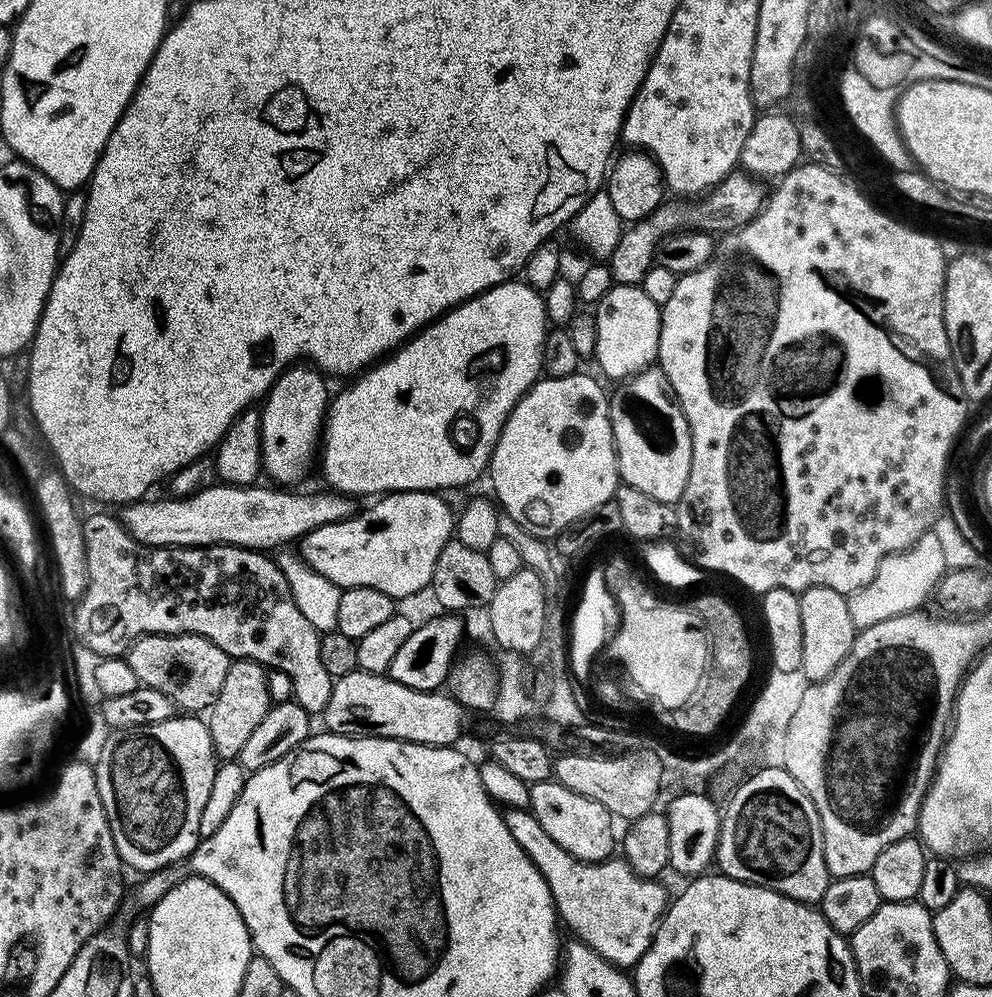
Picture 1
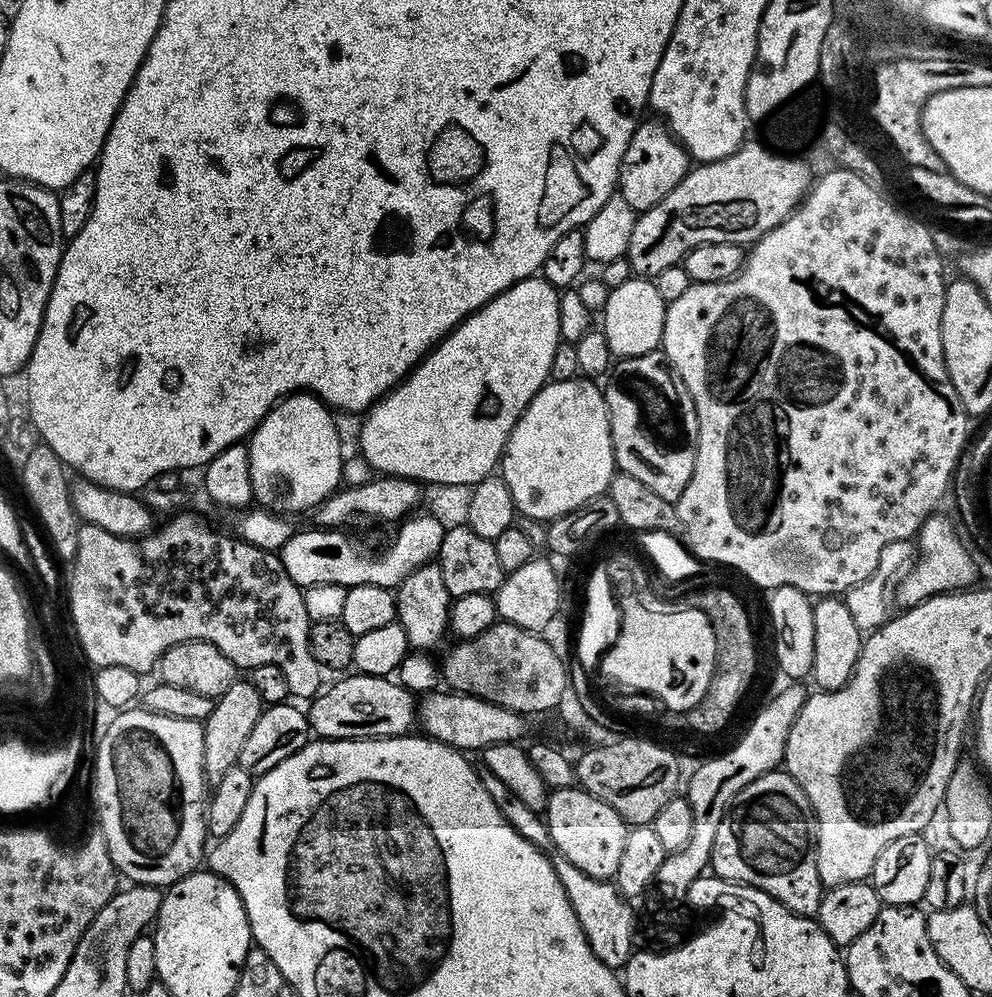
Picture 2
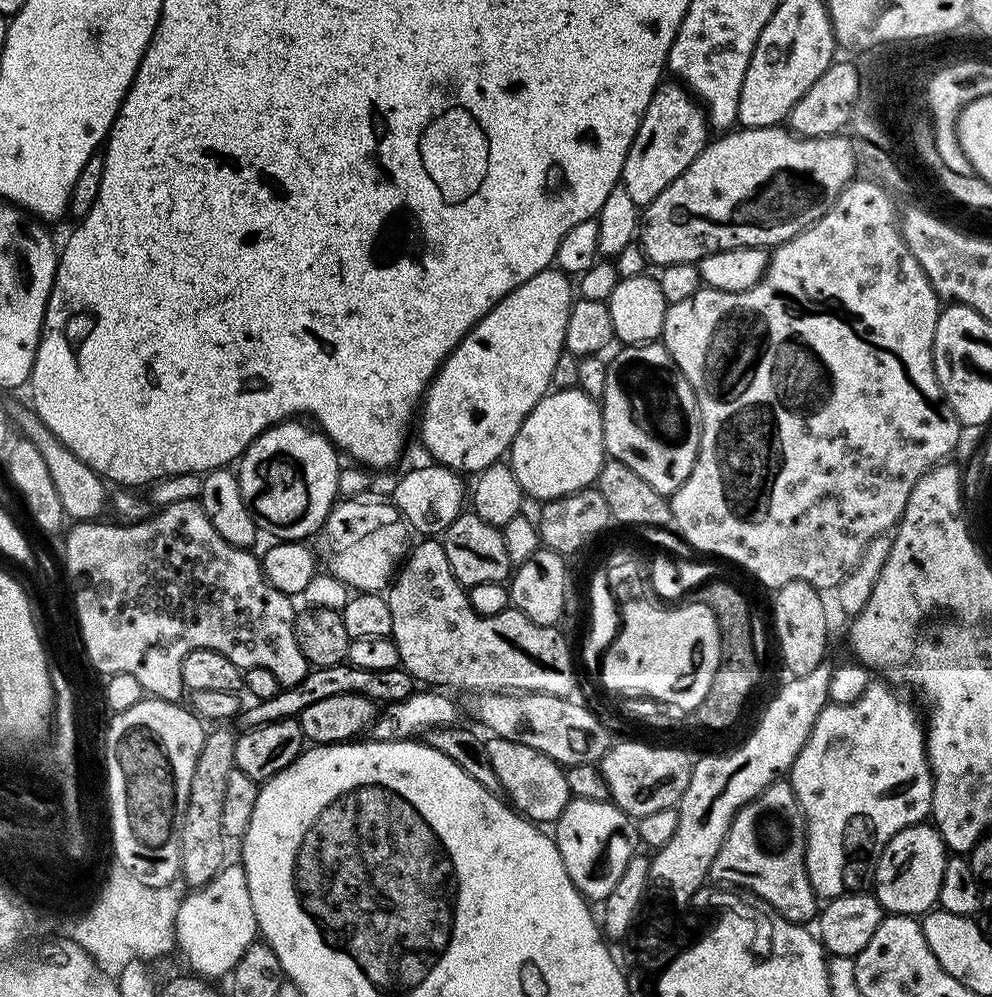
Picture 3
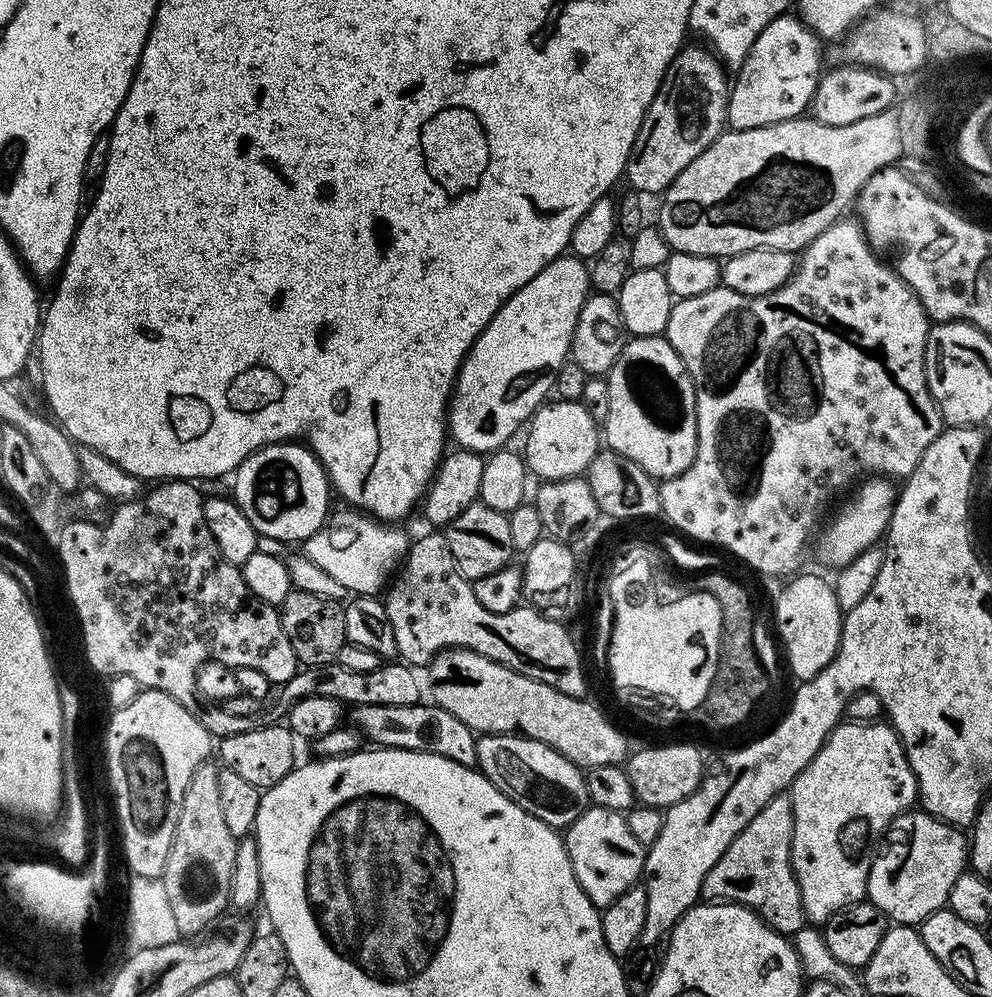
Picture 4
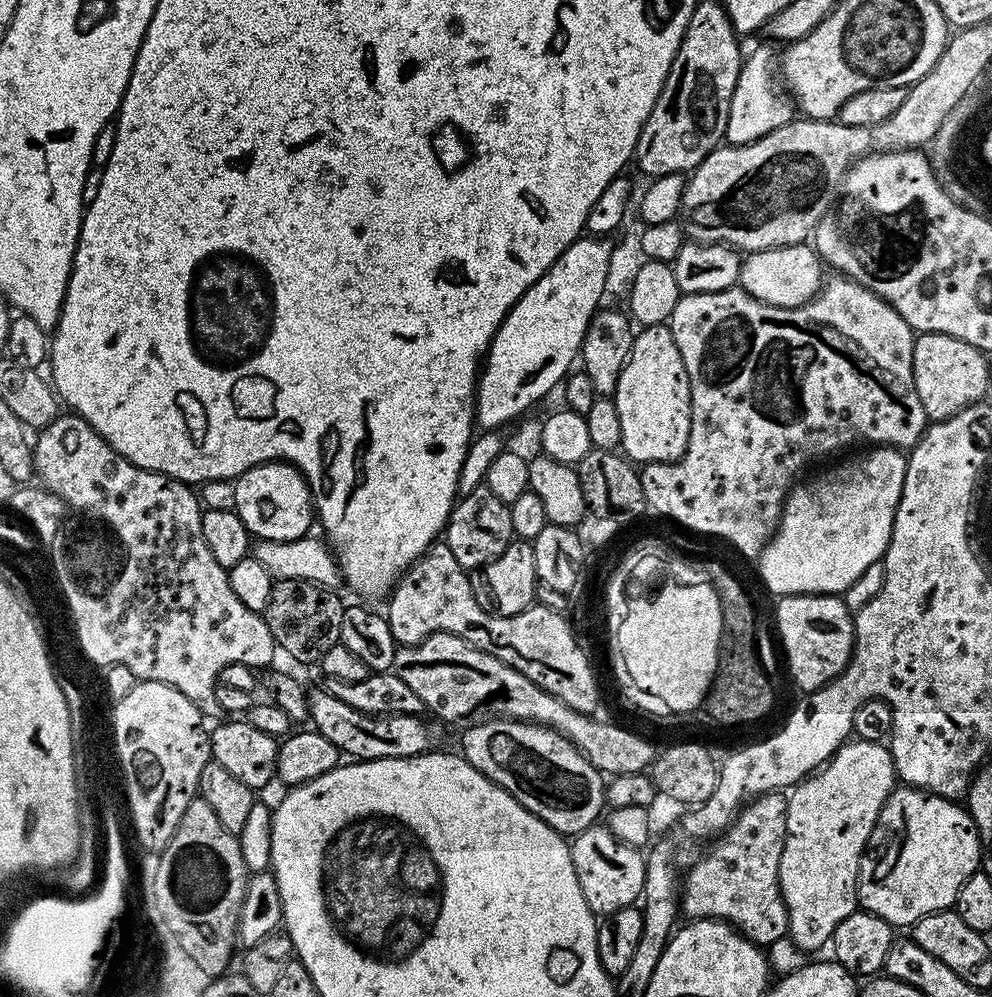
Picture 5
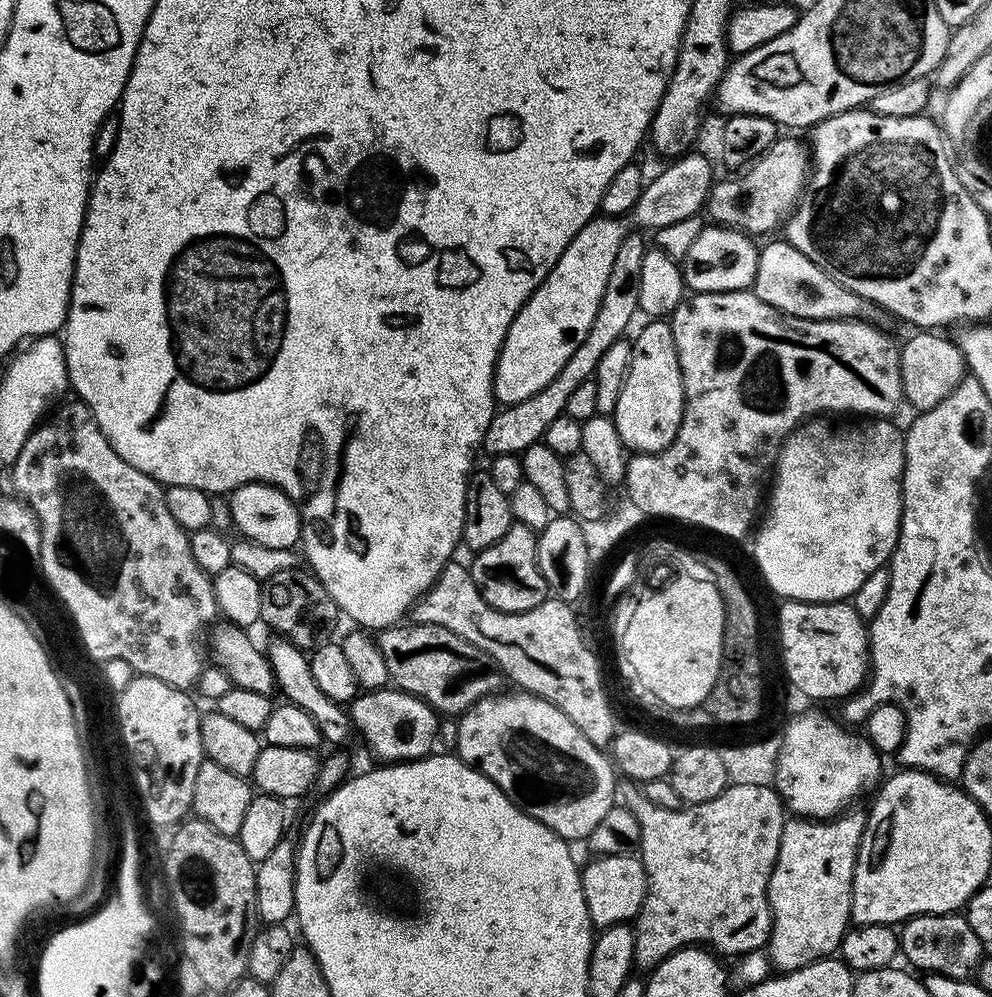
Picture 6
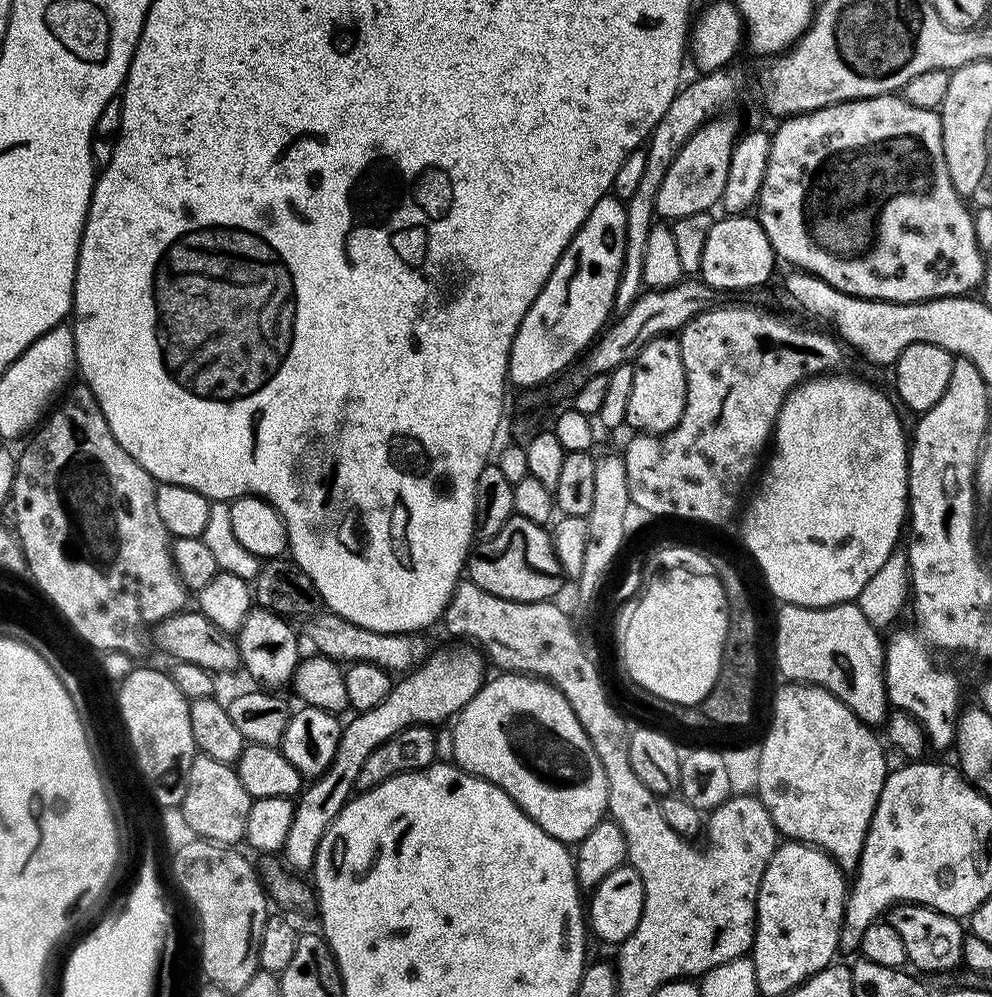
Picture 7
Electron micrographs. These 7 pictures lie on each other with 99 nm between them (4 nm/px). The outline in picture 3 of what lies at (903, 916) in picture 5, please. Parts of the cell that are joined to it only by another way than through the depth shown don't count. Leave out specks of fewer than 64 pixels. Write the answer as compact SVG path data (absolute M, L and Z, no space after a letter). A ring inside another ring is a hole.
M931 823L912 824L894 834L882 850L874 873L874 895L879 898L885 913L920 918L933 911L940 899L942 870L946 870L948 858L944 840Z

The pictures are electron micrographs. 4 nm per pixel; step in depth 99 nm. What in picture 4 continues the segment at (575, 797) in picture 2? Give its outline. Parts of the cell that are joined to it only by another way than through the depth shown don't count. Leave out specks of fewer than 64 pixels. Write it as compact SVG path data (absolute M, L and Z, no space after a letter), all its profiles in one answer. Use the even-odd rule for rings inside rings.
M589 806L584 809L583 814L574 823L568 825L562 839L578 882L582 886L582 890L590 898L590 902L595 904L597 909L603 910L607 908L623 892L637 887L638 881L644 875L646 848L631 833L625 813L615 812L609 808Z

